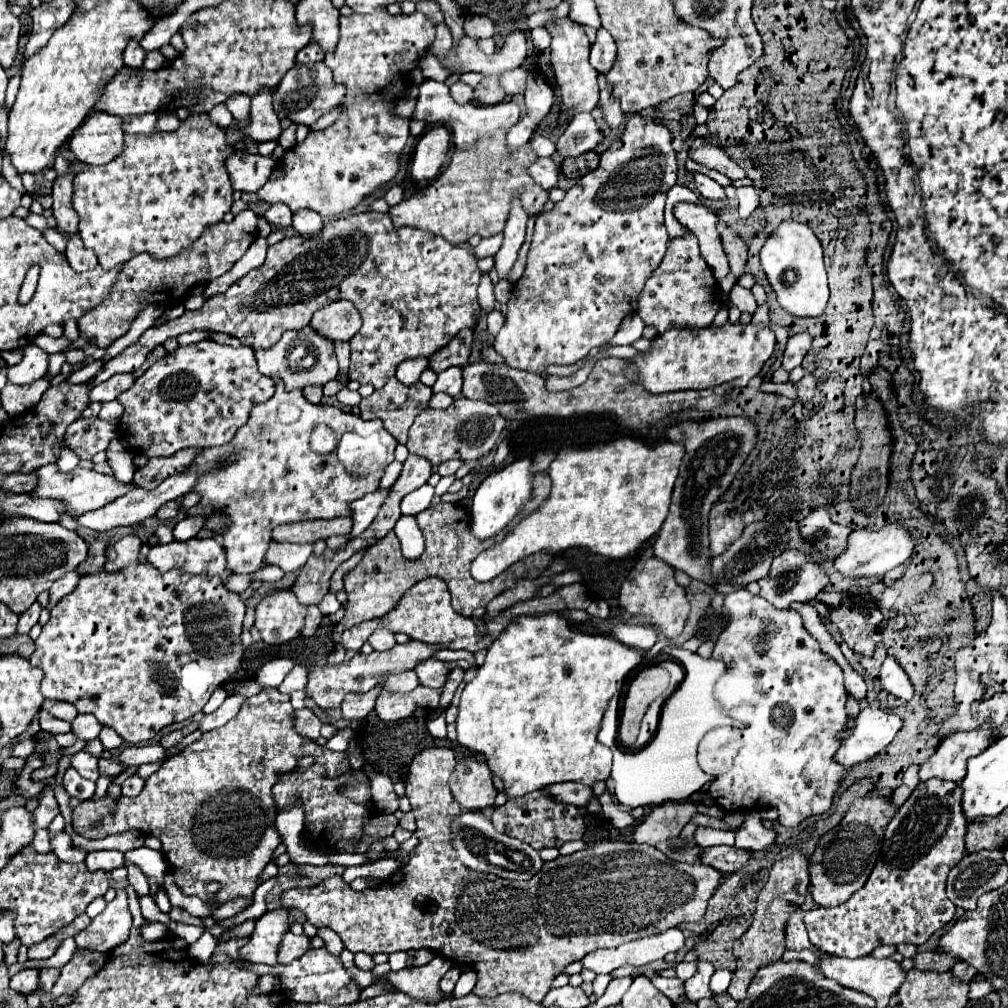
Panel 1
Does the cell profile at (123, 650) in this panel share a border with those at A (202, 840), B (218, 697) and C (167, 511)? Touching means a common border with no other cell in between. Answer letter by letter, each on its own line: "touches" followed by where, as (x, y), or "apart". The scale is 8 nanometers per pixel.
A: apart
B: touches (210, 697)
C: apart

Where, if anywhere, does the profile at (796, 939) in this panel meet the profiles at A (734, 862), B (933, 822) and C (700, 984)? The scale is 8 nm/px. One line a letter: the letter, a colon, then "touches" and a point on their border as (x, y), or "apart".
A: apart
B: touches (807, 931)
C: apart

